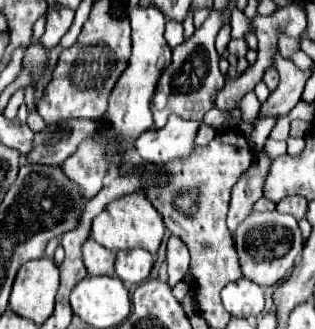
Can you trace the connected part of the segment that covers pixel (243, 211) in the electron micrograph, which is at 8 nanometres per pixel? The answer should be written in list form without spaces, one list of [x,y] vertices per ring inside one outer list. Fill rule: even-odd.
[[[258,153],[256,161],[250,165],[250,169],[240,177],[236,187],[232,189],[232,201],[228,213],[228,229],[232,233],[250,215],[252,205],[262,197],[262,185],[268,169],[270,169],[270,159],[264,153]]]

